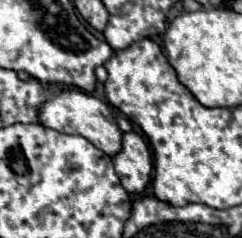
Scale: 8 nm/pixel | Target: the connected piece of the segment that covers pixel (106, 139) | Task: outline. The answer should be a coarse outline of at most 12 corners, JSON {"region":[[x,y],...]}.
{"region":[[78,89],[40,109],[42,125],[82,135],[114,157],[122,131],[112,109]]}

